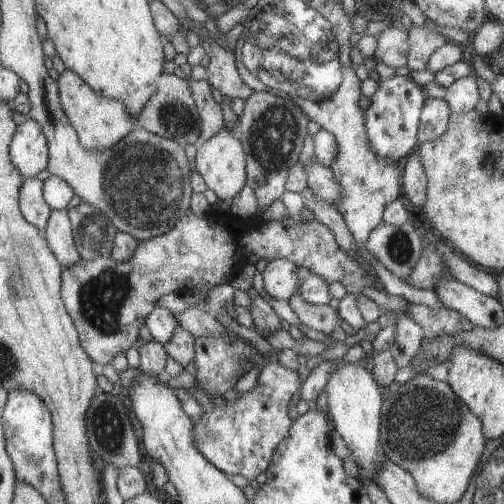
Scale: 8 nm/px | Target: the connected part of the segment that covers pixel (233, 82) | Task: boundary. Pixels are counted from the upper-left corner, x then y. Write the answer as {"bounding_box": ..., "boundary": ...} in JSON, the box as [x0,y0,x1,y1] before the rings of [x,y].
{"bounding_box":[206,50,253,100],"boundary":[[[219,50],[215,52],[211,64],[206,68],[208,84],[219,90],[227,98],[245,100],[253,91],[241,80],[234,63],[233,52]]]}

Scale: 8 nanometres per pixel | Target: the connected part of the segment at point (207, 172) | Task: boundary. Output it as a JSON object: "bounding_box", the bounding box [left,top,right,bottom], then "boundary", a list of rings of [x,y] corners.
{"bounding_box":[192,128,246,201],"boundary":[[[222,128],[215,136],[196,146],[192,160],[194,169],[202,176],[206,188],[212,190],[219,201],[231,201],[245,184],[246,170],[243,170],[243,166],[246,166],[246,156],[241,152],[241,145],[226,128]]]}

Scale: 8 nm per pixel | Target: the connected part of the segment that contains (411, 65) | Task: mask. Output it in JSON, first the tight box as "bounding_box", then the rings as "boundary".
{"bounding_box":[405,24,447,71],"boundary":[[[407,24],[405,31],[408,35],[407,68],[410,71],[423,71],[431,53],[447,39],[429,27]]]}

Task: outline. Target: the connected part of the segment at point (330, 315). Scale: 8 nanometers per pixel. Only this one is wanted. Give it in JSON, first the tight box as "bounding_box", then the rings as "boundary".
{"bounding_box":[288,292,339,335],"boundary":[[[299,292],[288,299],[288,304],[296,314],[299,322],[305,324],[308,328],[320,330],[329,335],[330,332],[333,332],[339,326],[339,316],[335,309],[329,307],[329,305],[309,304],[301,300]]]}

